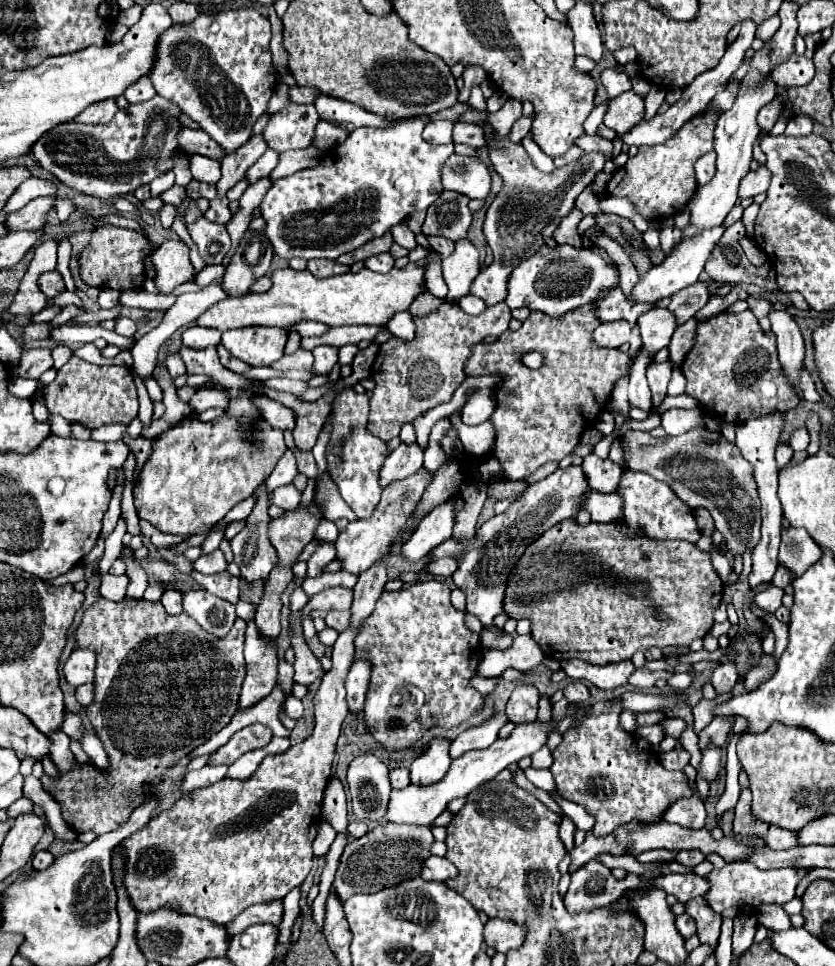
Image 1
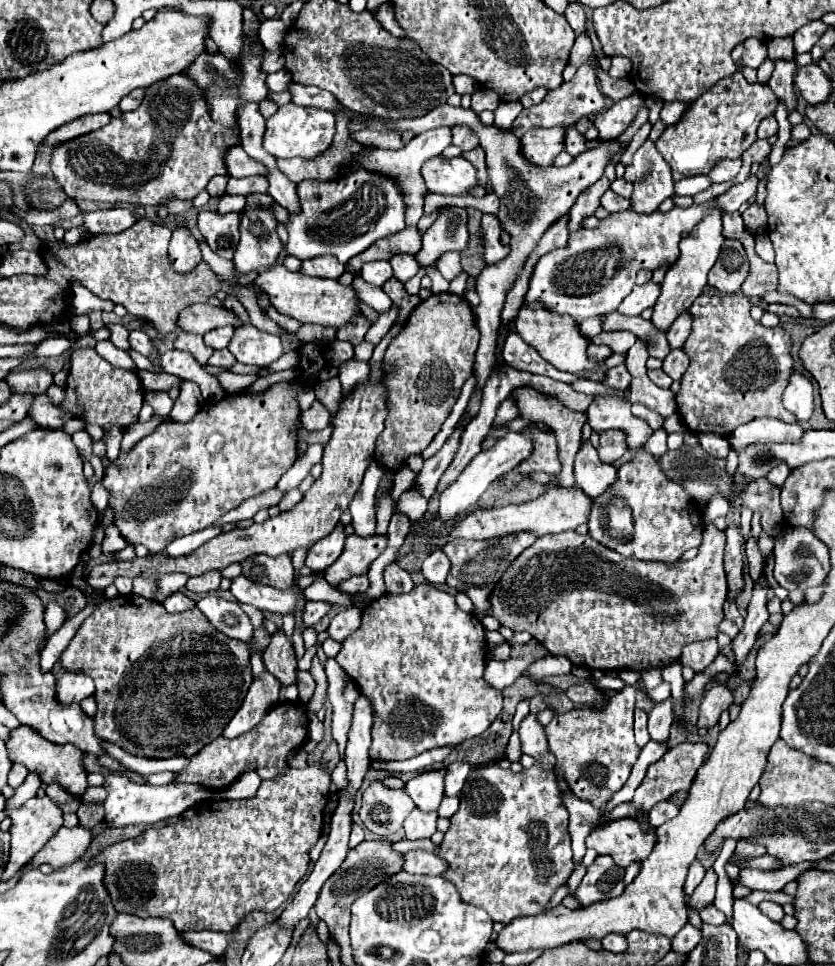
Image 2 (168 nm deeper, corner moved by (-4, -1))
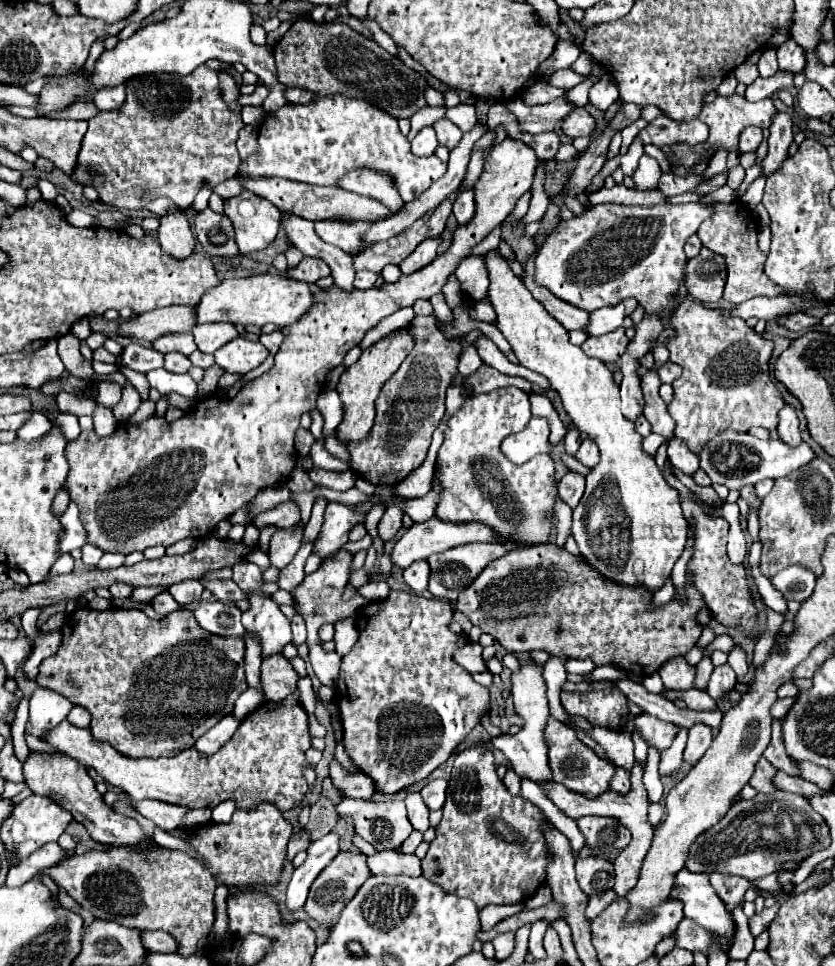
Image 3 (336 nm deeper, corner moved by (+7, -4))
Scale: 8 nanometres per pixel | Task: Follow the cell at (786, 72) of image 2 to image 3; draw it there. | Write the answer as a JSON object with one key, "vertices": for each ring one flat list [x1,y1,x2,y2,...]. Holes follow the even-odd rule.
{"vertices":[[778,111,770,125,768,155,762,161,762,177,770,177,774,171,778,171,778,167,782,167,784,159,788,157,788,145,792,143,792,139,792,119,790,115]]}

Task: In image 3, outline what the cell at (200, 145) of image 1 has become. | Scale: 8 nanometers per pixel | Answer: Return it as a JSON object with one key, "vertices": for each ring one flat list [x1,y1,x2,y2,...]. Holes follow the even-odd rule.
{"vertices":[[262,177,262,179,240,179,244,189,272,201,282,213,290,213,290,215,298,215,310,221,318,221,318,219,338,219,338,221,346,221,346,223,356,223,358,219,366,219,370,223,376,223,380,219,386,219,386,215,394,215,386,205,378,203,376,199,364,197,364,195,354,195,346,189,340,187,318,187,318,185,306,185,306,183,296,183,296,181,288,181,288,179,270,179,270,177]]}

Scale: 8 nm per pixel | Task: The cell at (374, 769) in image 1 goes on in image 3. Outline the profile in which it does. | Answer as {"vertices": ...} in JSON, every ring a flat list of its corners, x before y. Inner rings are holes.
{"vertices":[[344,799,336,811,340,815,350,815,354,817,356,823,356,833,362,835,376,851,386,851,386,849,400,849,402,843,408,839,410,831,414,829,406,817,406,805,400,799,374,799,374,801,364,801,364,799]]}

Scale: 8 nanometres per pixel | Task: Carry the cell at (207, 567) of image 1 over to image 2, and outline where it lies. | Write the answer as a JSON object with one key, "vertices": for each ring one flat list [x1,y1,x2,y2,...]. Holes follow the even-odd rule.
{"vertices":[[211,570,211,572,205,572,201,576,193,576,187,580,185,588,189,588,191,592,201,592,201,594,207,594,211,590,217,590,221,584,221,572,219,570]]}

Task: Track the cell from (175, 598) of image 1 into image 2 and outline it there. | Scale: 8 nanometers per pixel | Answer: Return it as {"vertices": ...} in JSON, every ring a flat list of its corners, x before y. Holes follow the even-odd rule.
{"vertices":[[175,592,175,594,171,594,171,596,167,596,167,598,165,598,163,606,165,606,165,610,167,610,167,612,177,614,177,612,193,610,193,608,195,608,195,602,193,602,189,596,185,596,185,594,181,594,181,592]]}

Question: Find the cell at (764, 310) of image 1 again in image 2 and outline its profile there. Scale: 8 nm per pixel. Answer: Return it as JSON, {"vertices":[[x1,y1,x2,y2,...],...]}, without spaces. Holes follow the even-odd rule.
{"vertices":[[767,304,765,312,773,312,773,314,787,314,787,316,793,316,793,318,799,318,799,312,791,306,785,306,785,304]]}

